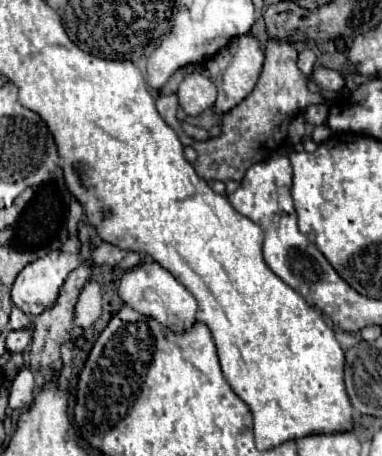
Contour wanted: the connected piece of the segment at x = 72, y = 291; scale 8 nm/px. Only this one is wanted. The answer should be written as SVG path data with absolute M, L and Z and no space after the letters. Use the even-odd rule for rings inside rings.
M83 262L77 270L73 270L69 274L69 278L65 280L63 284L63 290L55 302L53 308L45 310L43 314L39 314L35 318L35 336L33 336L33 346L31 346L31 368L33 370L43 370L43 368L51 368L55 374L61 370L61 344L71 338L71 336L79 336L83 330L73 330L73 308L75 308L75 302L77 302L77 296L83 288L83 284L87 282L89 278L89 270L91 266L87 262Z

